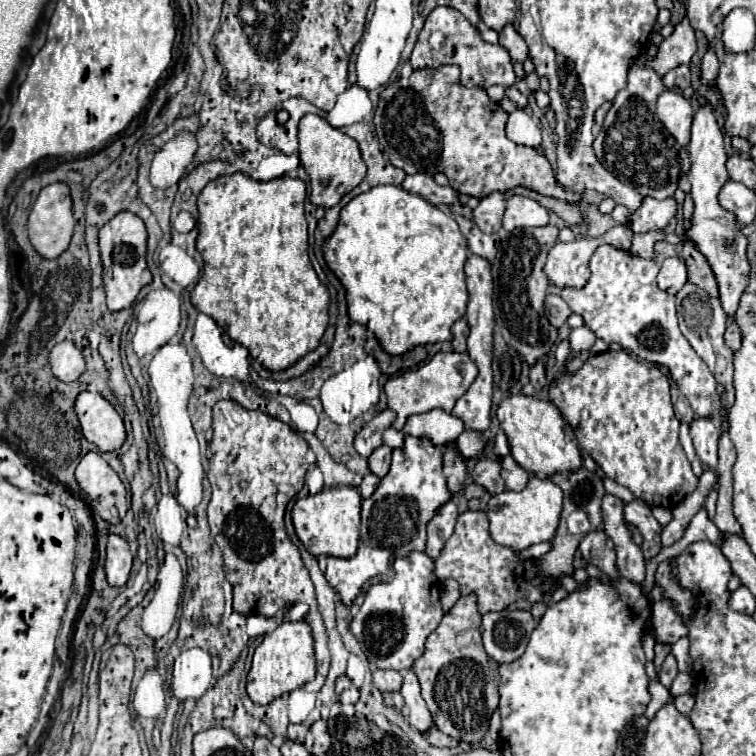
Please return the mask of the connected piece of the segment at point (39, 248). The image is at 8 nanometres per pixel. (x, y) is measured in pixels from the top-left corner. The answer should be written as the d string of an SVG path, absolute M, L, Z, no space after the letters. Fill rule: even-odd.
M53 183L41 189L39 197L33 203L33 209L29 213L29 223L27 223L27 231L29 231L29 241L35 247L35 251L43 257L43 259L57 259L71 241L73 235L73 211L71 211L71 195L69 195L69 187L65 183Z

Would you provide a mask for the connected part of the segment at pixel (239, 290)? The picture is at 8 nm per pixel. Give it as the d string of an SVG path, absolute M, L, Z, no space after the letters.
M233 173L211 181L197 201L197 251L201 253L205 267L191 291L191 303L197 311L211 315L233 341L245 345L251 357L269 371L287 369L315 349L329 321L329 291L317 279L307 255L305 197L307 187L301 179L283 175L271 181L255 181L245 173Z

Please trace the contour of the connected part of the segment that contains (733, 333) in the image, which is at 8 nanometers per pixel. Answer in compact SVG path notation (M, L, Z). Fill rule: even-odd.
M729 323L729 325L727 325L725 341L727 341L727 345L729 345L731 349L735 349L735 351L741 347L741 343L743 343L743 333L741 333L741 329L739 329L737 323Z

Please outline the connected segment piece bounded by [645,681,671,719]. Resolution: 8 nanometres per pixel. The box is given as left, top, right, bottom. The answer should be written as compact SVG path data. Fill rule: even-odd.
M651 681L651 683L649 683L649 693L651 693L651 701L649 701L649 705L647 705L645 715L647 715L649 719L653 719L655 713L669 701L671 695L669 695L669 689L663 687L659 681Z

